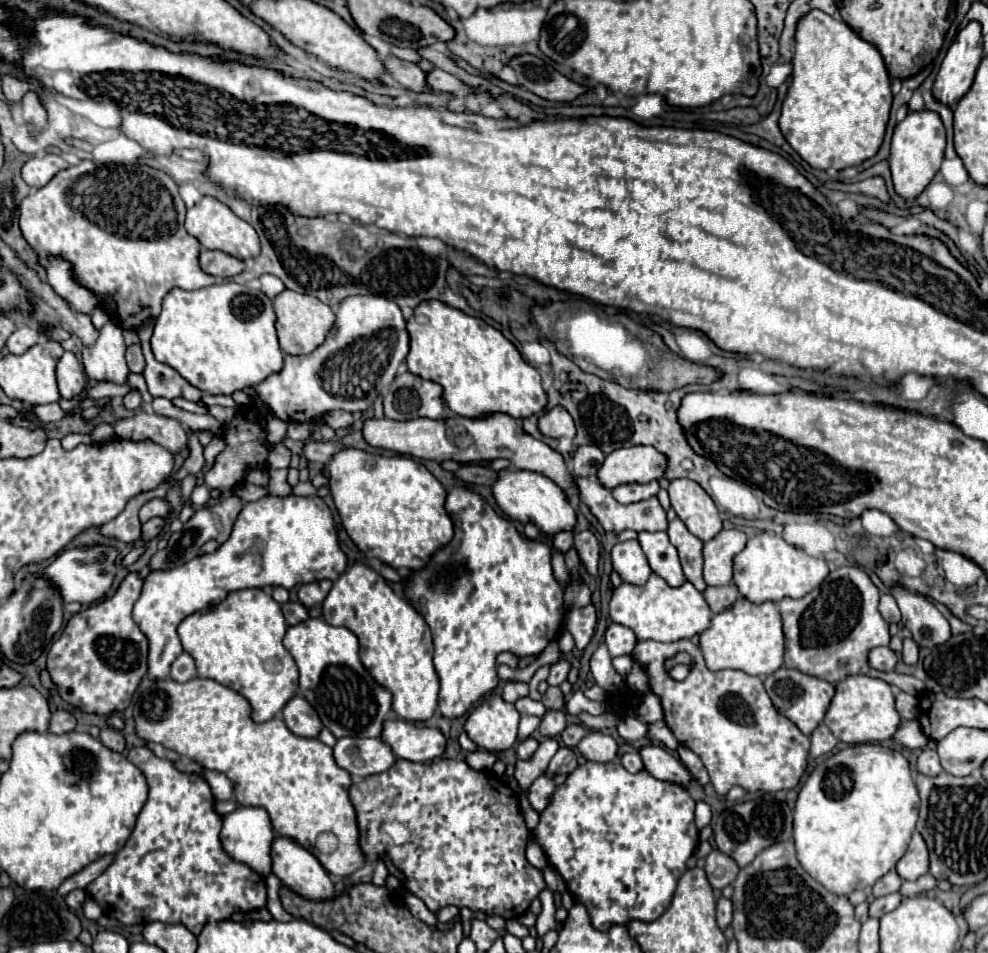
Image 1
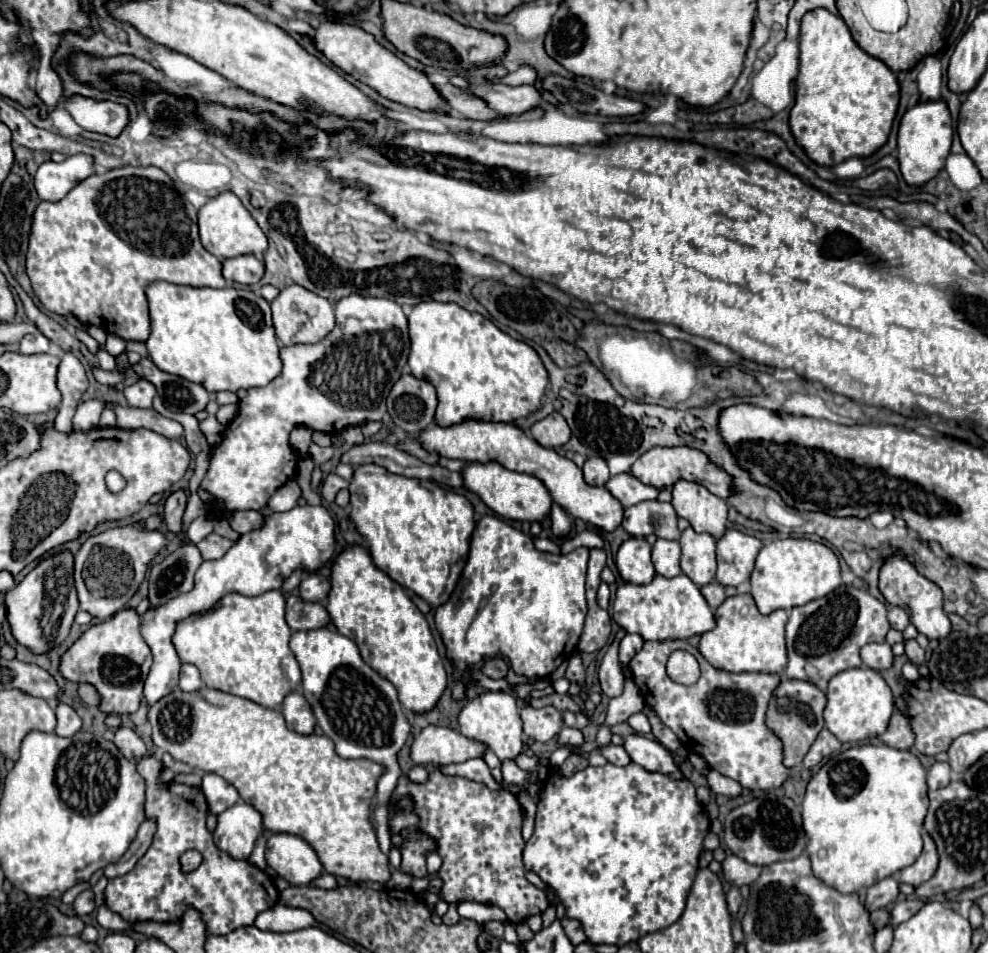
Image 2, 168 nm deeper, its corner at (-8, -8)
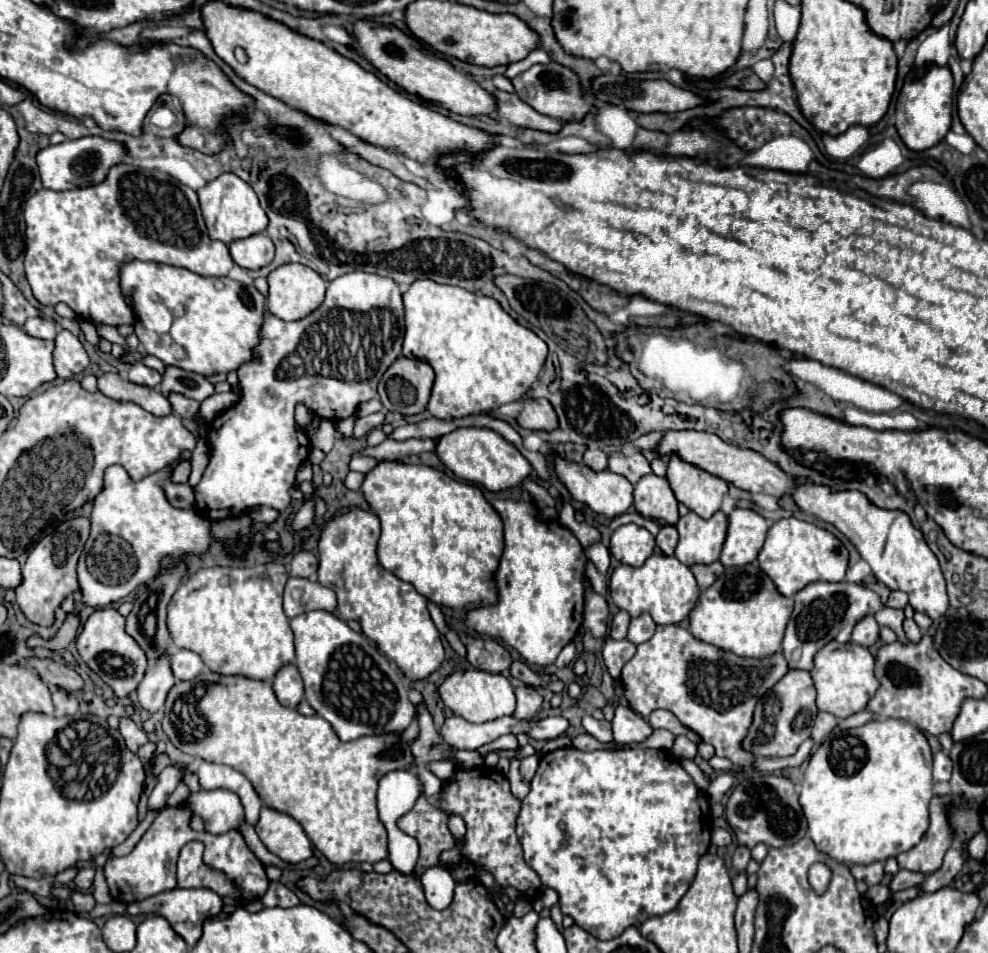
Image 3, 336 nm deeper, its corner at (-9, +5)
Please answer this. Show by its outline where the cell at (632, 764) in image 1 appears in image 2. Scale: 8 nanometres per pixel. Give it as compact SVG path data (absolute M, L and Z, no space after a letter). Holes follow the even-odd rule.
M607 744L607 746L597 746L595 752L603 754L607 758L607 762L615 764L615 766L627 766L631 762L629 754L625 754L625 750L621 746L615 746L615 744Z

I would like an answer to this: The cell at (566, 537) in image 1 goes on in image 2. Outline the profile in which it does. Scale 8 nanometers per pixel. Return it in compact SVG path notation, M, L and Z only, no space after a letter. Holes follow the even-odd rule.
M559 504L551 506L551 522L553 522L553 534L557 538L565 538L569 534L569 530L571 530L571 516Z

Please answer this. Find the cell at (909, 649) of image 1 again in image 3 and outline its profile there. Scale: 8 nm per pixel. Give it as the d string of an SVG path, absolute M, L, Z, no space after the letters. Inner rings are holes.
M906 619L904 621L904 633L906 633L906 637L908 637L910 643L918 643L922 639L922 633L920 633L918 625L914 623L914 619Z

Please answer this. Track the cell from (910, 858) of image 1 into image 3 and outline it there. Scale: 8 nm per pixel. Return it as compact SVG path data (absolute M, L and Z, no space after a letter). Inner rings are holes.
M948 795L934 797L930 801L930 827L916 847L912 847L910 851L900 853L896 857L900 869L922 871L926 875L940 869L942 859L952 845L950 827L948 827L946 813L944 813L944 807L948 803L952 803L952 797L948 797Z

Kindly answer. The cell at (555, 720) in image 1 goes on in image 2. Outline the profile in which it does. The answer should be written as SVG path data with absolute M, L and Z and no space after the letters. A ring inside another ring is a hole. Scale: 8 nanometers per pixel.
M523 706L521 720L523 720L525 736L539 742L547 742L553 736L557 736L563 726L563 716L553 706L545 706L539 710L533 706Z

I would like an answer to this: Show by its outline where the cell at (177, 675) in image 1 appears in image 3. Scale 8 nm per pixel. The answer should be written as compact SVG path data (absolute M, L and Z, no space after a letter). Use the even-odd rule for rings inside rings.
M176 649L170 657L170 665L172 665L174 677L180 681L194 679L204 669L202 659L194 651L186 651L186 649Z

